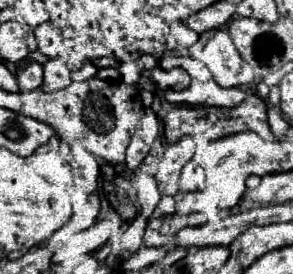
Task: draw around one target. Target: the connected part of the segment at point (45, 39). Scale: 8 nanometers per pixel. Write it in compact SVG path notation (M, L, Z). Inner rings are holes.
M43 23L39 27L35 27L35 39L39 43L39 51L43 55L47 55L49 59L59 57L59 47L63 45L63 37L59 27L55 27L53 23Z

